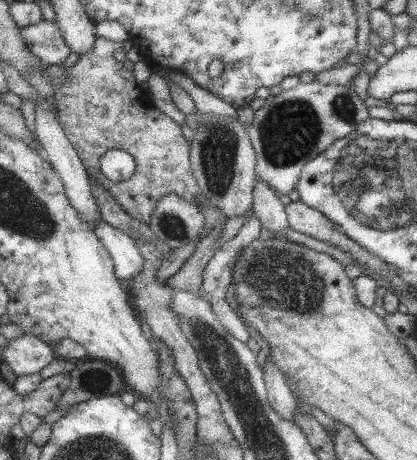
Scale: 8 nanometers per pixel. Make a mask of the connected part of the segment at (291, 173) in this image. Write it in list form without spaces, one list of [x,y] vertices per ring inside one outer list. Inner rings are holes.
[[[315,80],[309,83],[299,81],[295,87],[281,90],[279,94],[271,96],[259,110],[255,110],[251,123],[246,127],[256,158],[254,166],[256,180],[267,182],[278,194],[287,195],[295,188],[301,167],[323,152],[327,146],[331,146],[333,140],[343,138],[349,132],[353,132],[355,126],[369,118],[367,109],[348,84],[321,84]]]

